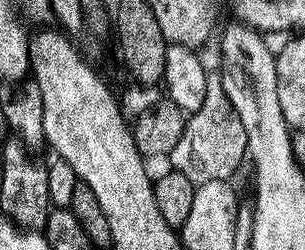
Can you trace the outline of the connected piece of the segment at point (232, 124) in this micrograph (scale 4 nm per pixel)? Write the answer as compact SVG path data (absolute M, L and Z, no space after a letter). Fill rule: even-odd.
M219 71L208 73L206 82L206 102L201 112L193 112L185 119L182 138L178 138L178 146L174 146L170 157L171 167L175 171L186 174L195 185L214 182L215 180L231 181L236 167L245 162L248 156L248 139L246 130L231 109L230 98L222 90L222 78ZM211 108L216 108L211 112Z

